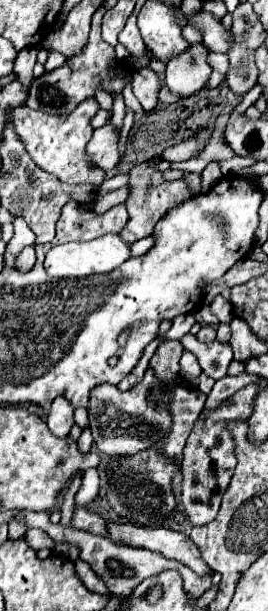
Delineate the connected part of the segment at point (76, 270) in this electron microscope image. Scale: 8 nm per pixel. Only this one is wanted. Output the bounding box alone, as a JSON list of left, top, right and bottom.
[44,234,130,278]

